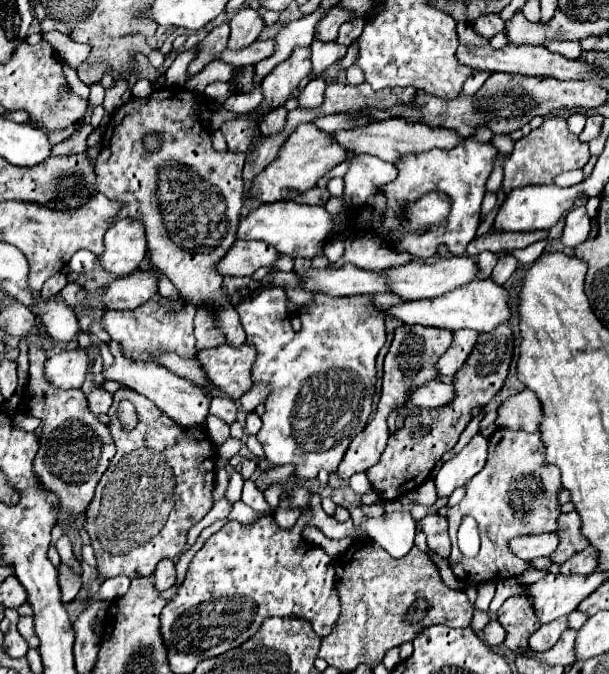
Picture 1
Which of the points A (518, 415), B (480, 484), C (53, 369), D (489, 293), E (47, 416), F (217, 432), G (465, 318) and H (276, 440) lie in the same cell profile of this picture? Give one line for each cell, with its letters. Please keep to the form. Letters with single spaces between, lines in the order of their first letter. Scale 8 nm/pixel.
A
B
C
D G
E
F
H

